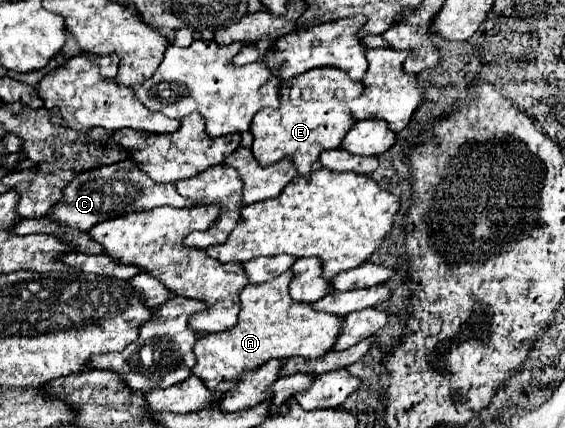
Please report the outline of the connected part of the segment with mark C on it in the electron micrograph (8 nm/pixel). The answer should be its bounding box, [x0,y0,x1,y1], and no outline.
[47,160,197,232]

